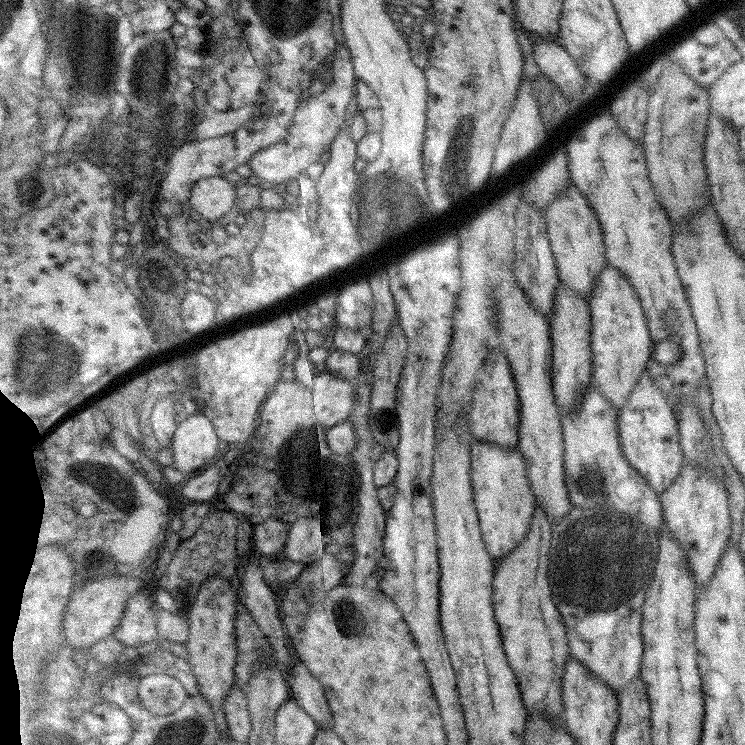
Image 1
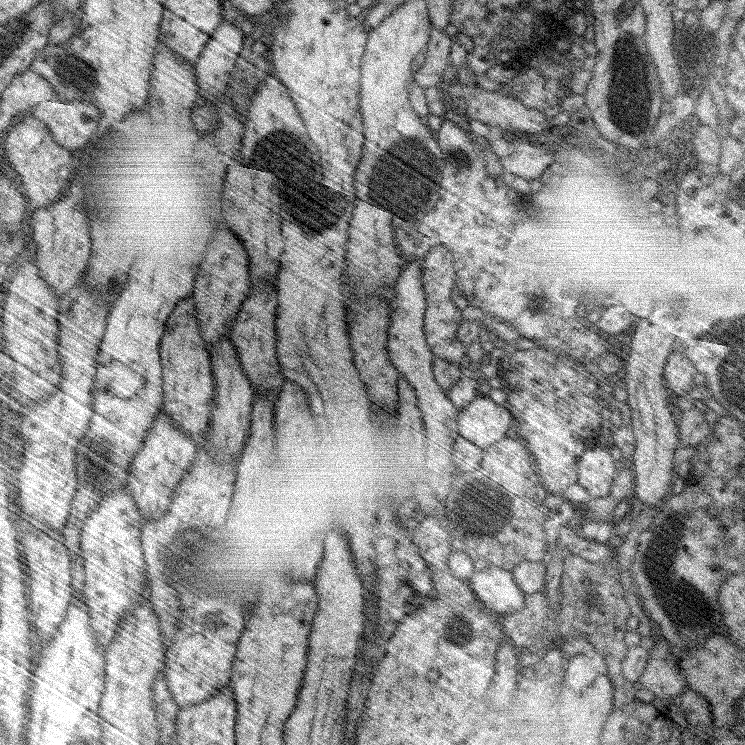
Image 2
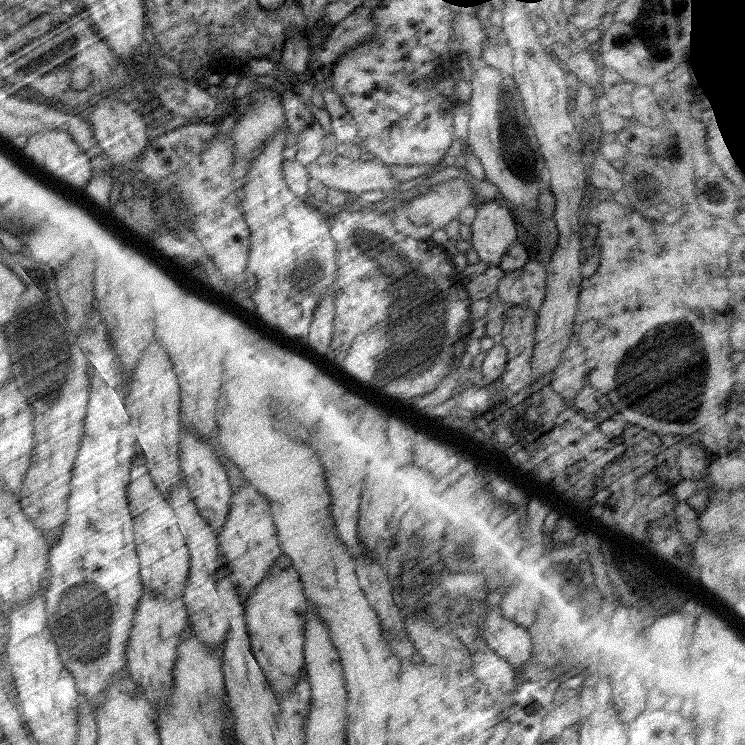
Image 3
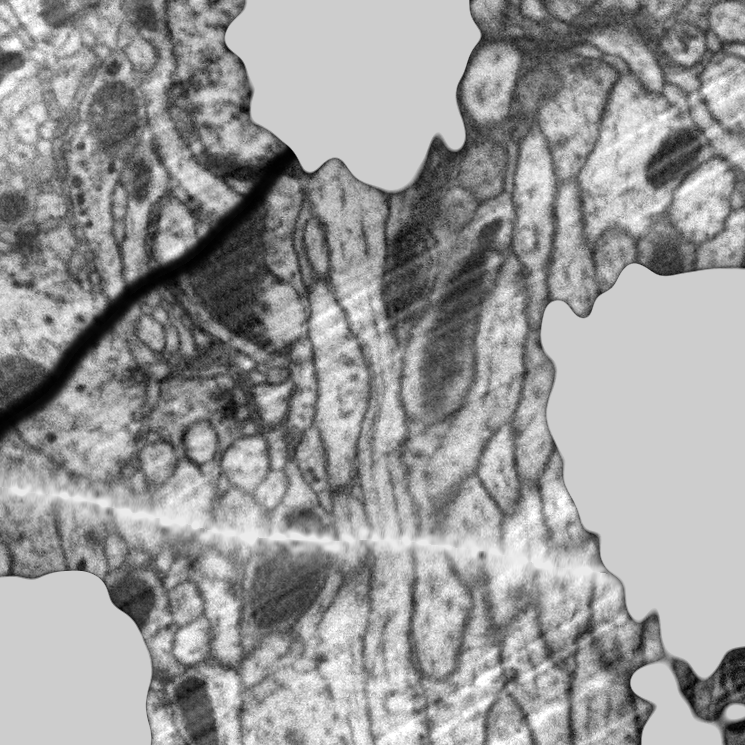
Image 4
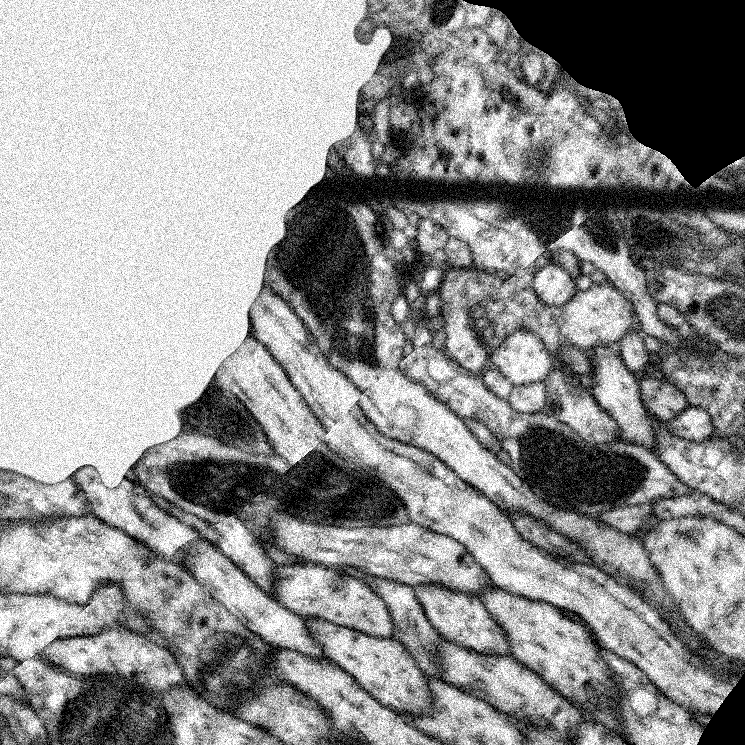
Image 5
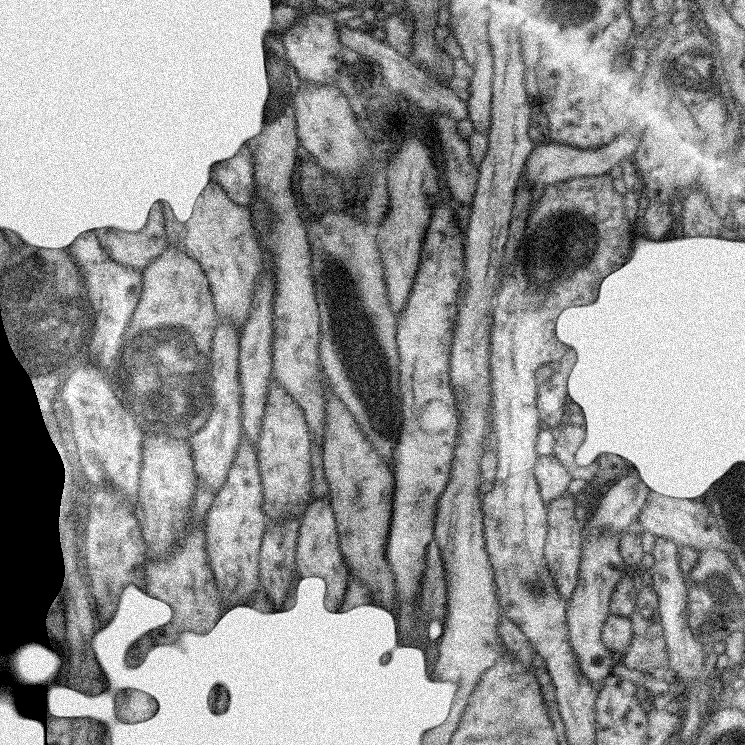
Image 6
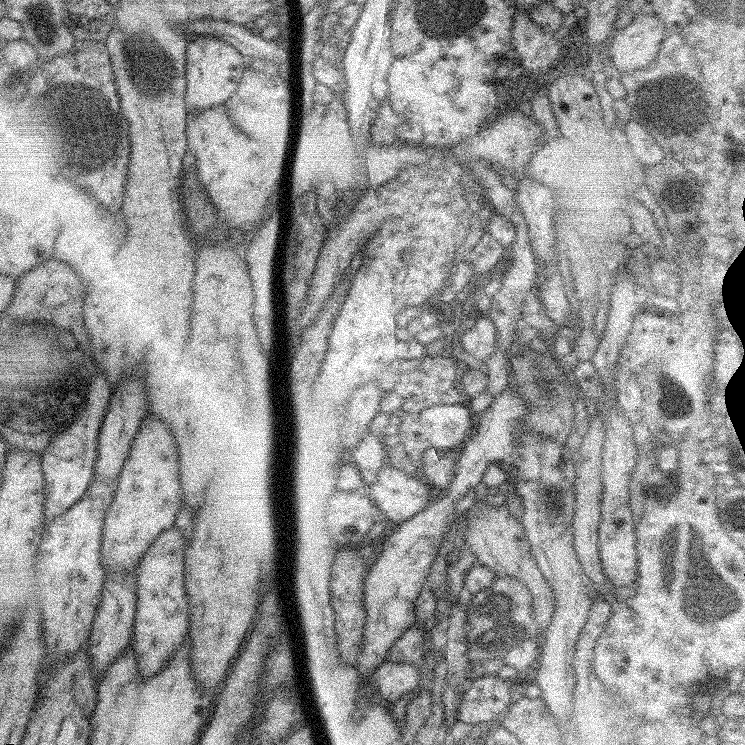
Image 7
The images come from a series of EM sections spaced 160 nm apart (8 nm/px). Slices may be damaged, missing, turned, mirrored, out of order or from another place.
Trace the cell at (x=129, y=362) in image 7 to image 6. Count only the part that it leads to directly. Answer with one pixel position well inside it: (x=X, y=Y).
(x=200, y=220)

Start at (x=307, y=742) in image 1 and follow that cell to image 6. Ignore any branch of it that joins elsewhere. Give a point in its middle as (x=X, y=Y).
(x=621, y=732)

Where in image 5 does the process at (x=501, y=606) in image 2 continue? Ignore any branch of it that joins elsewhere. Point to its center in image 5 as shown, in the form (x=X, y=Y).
(x=694, y=425)

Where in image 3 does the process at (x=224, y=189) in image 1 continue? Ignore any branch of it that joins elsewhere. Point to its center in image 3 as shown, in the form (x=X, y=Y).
(x=493, y=231)

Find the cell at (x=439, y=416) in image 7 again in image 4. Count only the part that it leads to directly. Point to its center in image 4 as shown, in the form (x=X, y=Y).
(x=158, y=460)

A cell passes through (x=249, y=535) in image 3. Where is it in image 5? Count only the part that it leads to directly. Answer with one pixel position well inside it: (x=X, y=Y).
(x=459, y=618)

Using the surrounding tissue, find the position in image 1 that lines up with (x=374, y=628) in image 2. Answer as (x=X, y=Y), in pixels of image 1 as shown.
(x=435, y=629)

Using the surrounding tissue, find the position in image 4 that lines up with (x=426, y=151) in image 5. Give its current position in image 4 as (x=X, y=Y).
(x=68, y=296)

